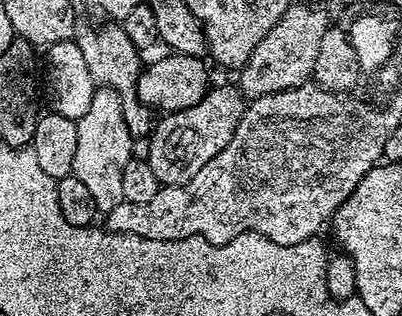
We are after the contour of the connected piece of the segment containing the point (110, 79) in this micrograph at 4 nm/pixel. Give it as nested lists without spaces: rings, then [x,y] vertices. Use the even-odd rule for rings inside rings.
[[[109,21],[104,26],[102,31],[82,26],[76,32],[75,41],[79,49],[83,49],[83,58],[87,60],[87,69],[91,72],[94,84],[110,87],[119,96],[129,132],[135,137],[141,137],[141,134],[144,136],[150,130],[151,118],[149,119],[150,112],[137,95],[137,82],[143,70],[142,52],[138,51],[135,45],[131,45],[125,31],[116,22]]]

